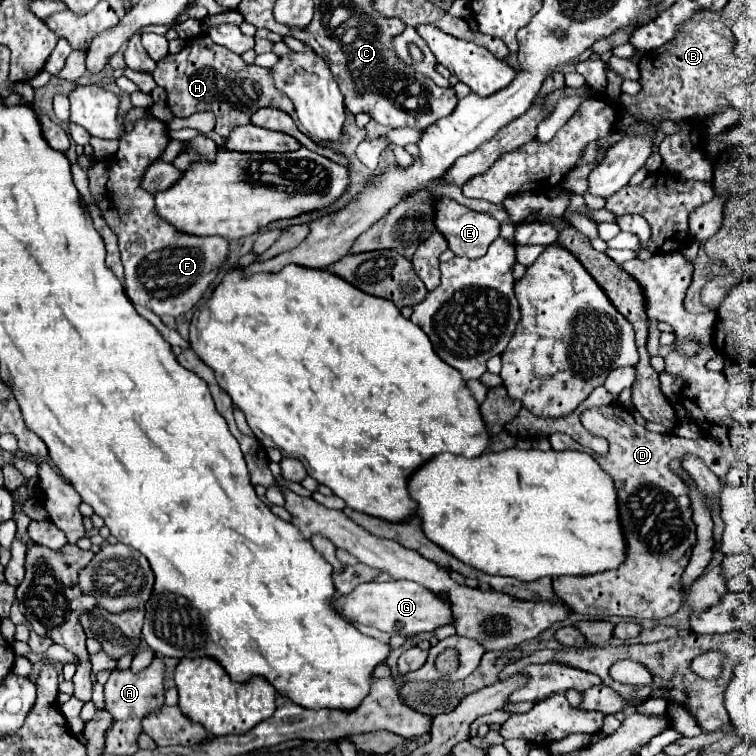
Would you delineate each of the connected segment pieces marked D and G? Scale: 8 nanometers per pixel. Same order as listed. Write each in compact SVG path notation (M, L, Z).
M604 405L604 407L594 407L586 409L582 413L582 425L590 433L608 439L610 449L608 455L600 457L598 463L602 465L604 471L608 471L616 483L618 489L618 507L620 507L620 523L624 527L626 543L628 543L628 559L622 563L616 571L604 571L600 575L588 575L584 579L576 577L560 577L554 579L554 593L568 605L572 611L582 613L582 615L594 615L594 617L610 617L610 615L620 615L620 617L642 617L642 619L664 619L674 615L680 609L680 599L682 599L682 573L684 567L690 559L692 547L696 543L696 527L692 521L692 509L690 509L690 499L688 499L688 487L686 483L670 471L668 463L672 459L682 459L686 453L698 455L720 479L724 479L728 465L722 463L722 453L720 453L720 443L714 437L700 437L700 439L682 439L676 437L674 433L652 433L646 427L638 425L622 405Z
M372 581L362 583L352 591L352 595L336 597L338 611L352 621L358 621L368 627L376 627L380 631L386 631L390 635L420 635L420 633L432 633L442 625L452 625L452 607L446 599L440 595L428 591L426 587L414 583L414 581Z

